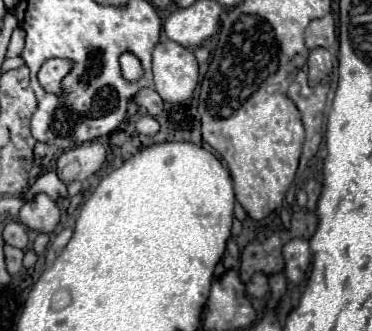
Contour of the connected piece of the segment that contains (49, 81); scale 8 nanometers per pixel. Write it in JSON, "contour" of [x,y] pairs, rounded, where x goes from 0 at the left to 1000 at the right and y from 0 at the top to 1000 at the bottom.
{"contour":[[[164,175],[126,181],[105,211],[110,260],[132,278],[164,278],[164,242],[191,205],[196,205],[191,181],[164,181]]]}

